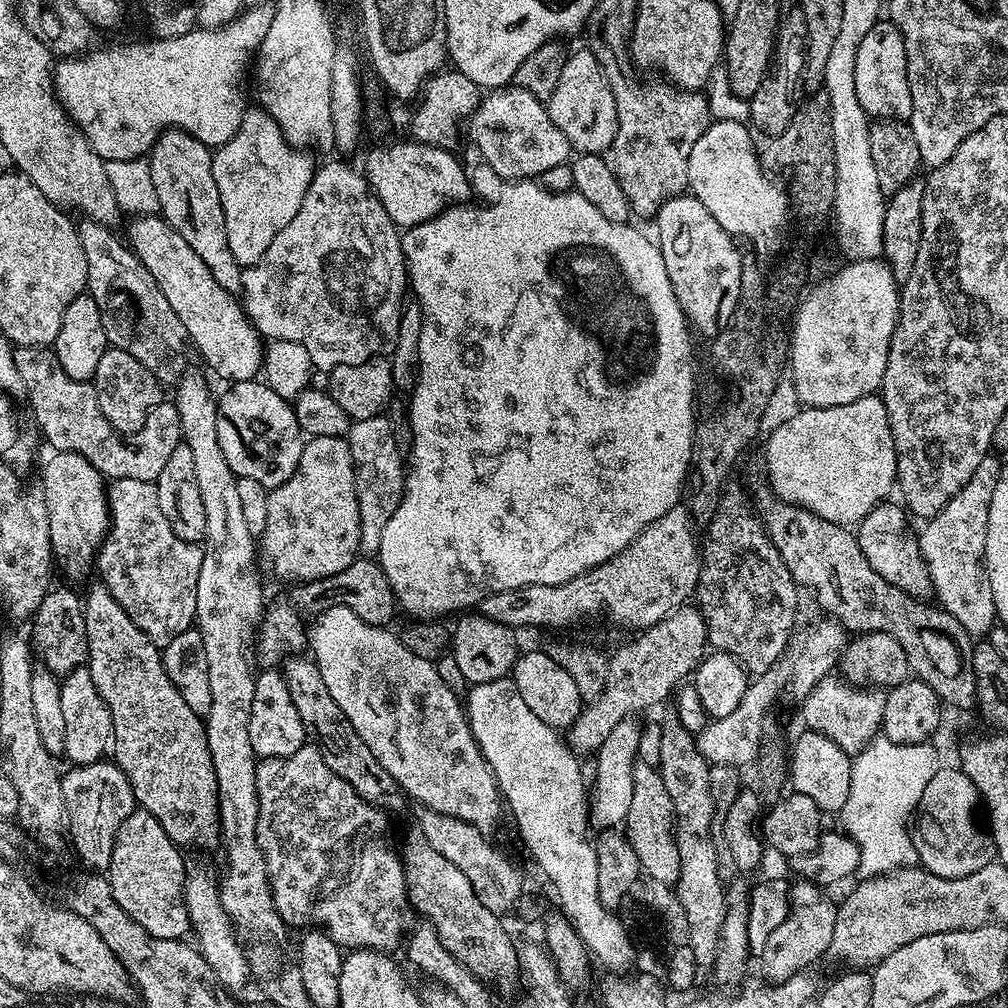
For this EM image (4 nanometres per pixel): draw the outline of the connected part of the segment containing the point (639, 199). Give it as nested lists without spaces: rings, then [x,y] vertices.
[[[632,80],[615,81],[612,93],[616,99],[618,134],[610,149],[610,163],[614,174],[619,178],[622,194],[626,194],[633,217],[655,217],[656,211],[666,201],[681,195],[688,188],[688,159],[690,150],[710,123],[708,98],[700,90],[681,90],[671,83],[635,84]]]

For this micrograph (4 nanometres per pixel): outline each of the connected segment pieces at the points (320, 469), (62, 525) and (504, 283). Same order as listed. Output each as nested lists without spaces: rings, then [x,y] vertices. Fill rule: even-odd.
[[[343,436],[311,437],[302,450],[296,472],[268,493],[266,526],[258,536],[258,560],[276,576],[296,582],[328,580],[346,570],[360,552],[360,493],[356,490],[356,463]]]
[[[57,452],[44,464],[44,505],[50,522],[50,542],[55,563],[72,580],[93,575],[96,554],[108,535],[108,489],[106,477],[78,453]]]
[[[535,179],[517,180],[509,183],[505,188],[508,189],[493,204],[488,204],[485,208],[468,208],[469,206],[445,208],[440,215],[407,229],[402,236],[402,247],[408,269],[410,292],[421,308],[422,334],[418,342],[420,366],[416,369],[416,386],[410,393],[410,399],[412,399],[412,464],[410,460],[406,468],[404,493],[400,499],[398,510],[394,510],[390,522],[386,522],[386,526],[382,530],[378,563],[383,568],[386,578],[390,582],[392,593],[396,596],[399,611],[401,613],[409,612],[412,615],[410,617],[415,618],[417,621],[431,621],[433,618],[444,618],[442,616],[446,615],[447,612],[460,614],[465,610],[475,609],[481,600],[485,600],[490,594],[501,592],[502,590],[514,590],[515,588],[526,586],[554,586],[555,584],[564,583],[576,575],[581,575],[591,570],[591,568],[598,567],[608,559],[614,558],[624,548],[630,546],[632,540],[640,532],[646,530],[652,523],[657,522],[658,518],[666,514],[672,507],[681,503],[684,494],[684,482],[688,479],[688,474],[692,467],[694,433],[698,423],[698,416],[697,413],[692,413],[692,399],[696,396],[696,372],[692,369],[692,340],[688,337],[690,325],[685,320],[682,306],[674,294],[674,286],[670,282],[670,274],[666,274],[666,262],[662,258],[659,247],[653,241],[651,244],[638,229],[632,228],[633,225],[631,223],[610,222],[606,218],[602,218],[602,213],[596,207],[590,206],[590,202],[586,202],[586,198],[582,198],[582,194],[578,194],[574,190],[560,193],[547,192],[540,185],[540,182],[537,182]],[[585,243],[599,245],[607,253],[612,252],[613,255],[617,255],[617,259],[620,260],[620,264],[623,265],[627,273],[626,279],[632,281],[632,288],[636,288],[636,292],[640,292],[640,296],[644,296],[644,300],[648,300],[648,308],[652,308],[652,316],[656,316],[656,340],[588,340],[588,320],[568,320],[568,316],[563,315],[563,312],[568,312],[568,300],[562,300],[559,285],[551,280],[551,276],[548,276],[547,264],[549,255],[567,244]]]

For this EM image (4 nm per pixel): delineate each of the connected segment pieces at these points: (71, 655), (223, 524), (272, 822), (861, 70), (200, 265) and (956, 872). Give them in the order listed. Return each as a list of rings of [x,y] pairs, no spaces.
[[[53,587],[46,594],[46,598],[42,598],[42,606],[38,606],[35,616],[31,617],[31,624],[31,647],[39,663],[57,678],[67,676],[69,672],[81,667],[87,661],[88,635],[86,634],[84,602],[78,592],[76,594],[68,588]]]
[[[185,375],[179,379],[174,403],[181,422],[182,442],[189,446],[193,455],[194,474],[197,475],[199,494],[206,513],[206,534],[202,541],[202,567],[198,574],[197,601],[195,602],[195,627],[202,634],[206,651],[207,682],[210,685],[210,700],[216,704],[216,712],[250,712],[253,705],[255,671],[246,652],[246,642],[257,631],[266,604],[260,582],[252,571],[256,564],[256,538],[243,517],[237,488],[238,477],[230,470],[226,456],[218,444],[217,401],[211,396],[204,379]]]
[[[316,746],[299,748],[294,754],[283,756],[280,760],[261,759],[256,765],[256,793],[258,794],[256,838],[266,862],[268,881],[272,887],[276,913],[281,916],[285,925],[292,927],[293,924],[294,927],[300,928],[299,930],[315,926],[317,929],[327,932],[329,938],[344,950],[371,948],[374,952],[395,953],[395,948],[399,944],[401,947],[405,943],[406,937],[413,927],[414,919],[412,920],[412,916],[414,917],[414,912],[410,907],[408,898],[408,879],[404,877],[404,861],[401,853],[397,849],[395,852],[391,842],[388,841],[388,820],[384,817],[387,815],[376,805],[367,804],[345,780],[338,778],[338,774],[334,774],[334,770],[330,770],[330,766],[326,766],[320,749]]]
[[[891,19],[877,20],[862,38],[855,59],[854,79],[858,100],[867,116],[882,120],[911,117],[912,99],[906,70],[906,46],[900,29]]]
[[[153,214],[135,217],[131,222],[133,224],[128,228],[127,243],[135,252],[137,258],[145,264],[146,270],[154,276],[159,290],[162,290],[162,294],[166,296],[166,301],[174,310],[174,314],[181,319],[191,347],[193,344],[200,351],[200,356],[208,363],[209,370],[214,375],[228,380],[224,382],[257,379],[262,372],[265,345],[262,343],[260,333],[252,325],[247,312],[244,311],[241,303],[233,296],[233,293],[224,290],[214,280],[214,275],[211,274],[205,262],[202,262],[202,258],[190,248],[185,238],[182,238],[180,233],[176,232],[165,219]]]
[[[941,766],[934,778],[926,785],[926,790],[922,793],[920,804],[916,808],[914,823],[911,825],[911,836],[913,844],[917,850],[919,867],[925,868],[930,874],[938,878],[966,878],[966,874],[974,874],[982,870],[982,866],[993,863],[997,859],[996,846],[992,843],[991,835],[987,831],[980,832],[976,825],[976,820],[972,815],[978,808],[978,793],[974,782],[959,766]]]

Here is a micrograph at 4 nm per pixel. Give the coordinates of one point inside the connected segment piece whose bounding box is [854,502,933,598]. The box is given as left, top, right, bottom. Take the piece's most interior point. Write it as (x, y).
(882, 534)

